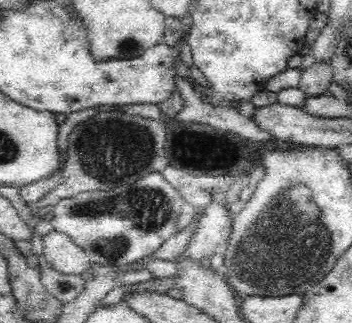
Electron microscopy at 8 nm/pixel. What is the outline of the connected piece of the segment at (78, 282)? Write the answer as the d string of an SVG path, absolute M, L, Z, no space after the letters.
M45 255L38 256L38 271L41 276L41 283L46 290L57 297L63 303L72 302L84 288L84 279L81 275L62 274L50 266Z

